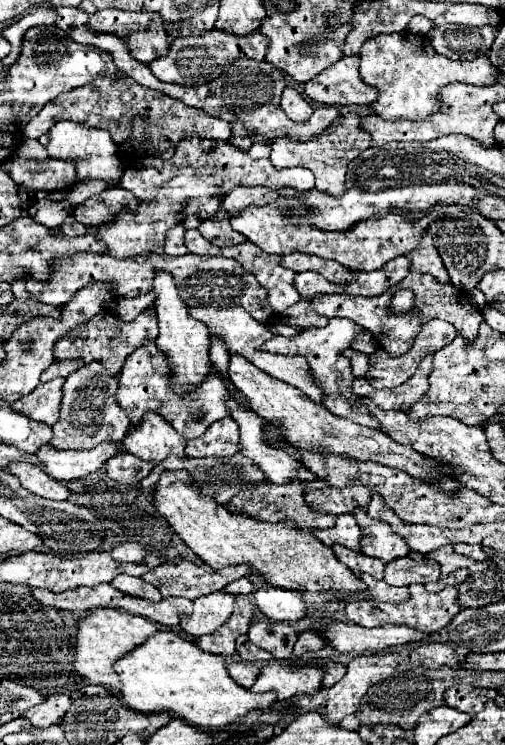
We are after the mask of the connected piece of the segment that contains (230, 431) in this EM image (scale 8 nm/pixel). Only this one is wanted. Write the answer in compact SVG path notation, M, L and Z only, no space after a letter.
M231 417L221 419L213 423L203 437L187 441L185 455L193 459L201 459L201 457L229 459L237 453L237 439L239 439L237 423Z

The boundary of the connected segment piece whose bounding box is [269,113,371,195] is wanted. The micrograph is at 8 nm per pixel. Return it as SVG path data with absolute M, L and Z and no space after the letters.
M351 113L351 125L345 123L345 117L339 115L321 135L315 135L313 139L301 141L293 137L277 137L273 139L273 149L271 149L271 163L277 169L285 167L307 167L315 173L317 189L331 193L331 195L341 195L345 191L345 171L347 165L369 147L371 139L369 133L359 127L361 117L357 113Z

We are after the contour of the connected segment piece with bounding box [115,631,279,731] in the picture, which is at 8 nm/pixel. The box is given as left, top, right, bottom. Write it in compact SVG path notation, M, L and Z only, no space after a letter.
M159 631L157 635L153 635L153 639L149 639L149 643L143 643L141 647L137 647L137 651L131 651L129 655L125 655L125 659L117 661L115 671L121 677L121 701L131 707L133 711L139 713L169 713L175 715L177 719L183 719L185 723L197 727L197 729L235 729L243 723L243 719L247 717L247 713L259 709L271 709L275 705L279 705L277 701L277 693L275 691L265 691L265 693L253 693L251 689L239 687L227 673L225 665L223 665L223 657L213 655L213 653L205 653L201 651L197 645L189 643L187 639L179 637L173 631Z

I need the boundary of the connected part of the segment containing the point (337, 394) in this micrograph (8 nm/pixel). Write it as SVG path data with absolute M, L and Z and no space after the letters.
M333 317L329 319L329 323L321 329L301 329L297 331L293 337L273 337L271 341L267 341L261 349L263 351L269 351L269 353L283 353L283 355L305 355L309 365L311 365L311 371L313 371L313 377L317 379L317 383L321 385L321 389L325 391L325 407L337 415L337 417L343 417L343 419L349 419L353 423L359 423L359 425L365 425L365 427L371 427L371 429L381 429L381 423L371 415L371 413L361 413L363 407L355 405L355 397L351 393L351 383L353 383L353 373L351 373L351 359L347 359L345 355L341 355L345 349L351 347L351 343L355 341L357 335L363 335L367 329L365 327L359 327L355 325L351 319L345 319L345 317Z

